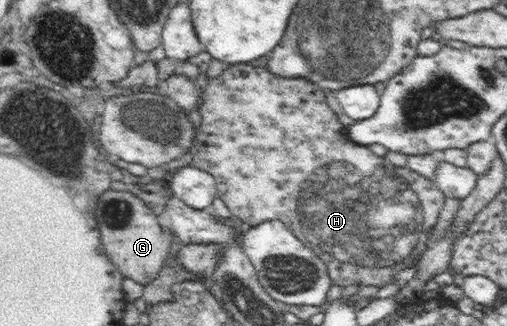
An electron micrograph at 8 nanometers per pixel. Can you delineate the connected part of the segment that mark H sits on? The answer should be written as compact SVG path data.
M256 62L254 68L258 68L258 70L252 72L250 63L229 65L220 76L208 78L208 83L200 93L200 104L196 107L201 115L201 122L196 129L196 134L193 134L193 143L190 144L188 150L192 157L190 166L208 172L215 179L217 196L231 210L235 223L246 222L246 224L255 227L261 222L282 221L292 234L309 244L315 253L323 259L334 285L338 283L343 288L353 283L361 283L363 285L376 284L378 288L382 288L390 284L398 272L414 265L425 253L425 243L428 242L428 236L432 234L432 230L436 230L436 218L440 218L440 210L444 210L444 193L428 178L417 174L407 166L396 167L385 157L376 156L368 146L358 145L356 142L350 141L347 133L343 132L346 130L346 126L340 123L336 114L333 113L326 96L322 102L318 102L316 94L306 90L310 86L304 84L298 98L296 96L286 98L288 96L286 94L286 82L282 86L278 86L278 84L272 84L272 80L270 80L270 86L266 86L262 82L266 78L264 74L269 74L269 71L262 62Z

